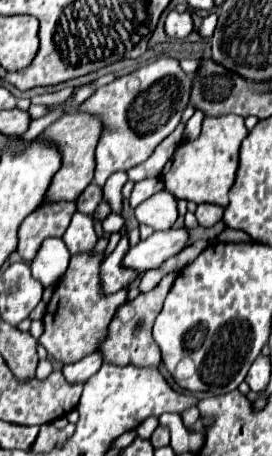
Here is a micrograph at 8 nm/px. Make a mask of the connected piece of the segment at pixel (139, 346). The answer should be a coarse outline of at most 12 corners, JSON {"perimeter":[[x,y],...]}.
{"perimeter":[[174,276],[130,300],[134,316],[112,318],[98,344],[104,362],[162,364],[152,326]]}

